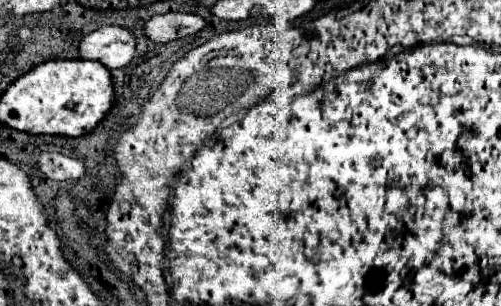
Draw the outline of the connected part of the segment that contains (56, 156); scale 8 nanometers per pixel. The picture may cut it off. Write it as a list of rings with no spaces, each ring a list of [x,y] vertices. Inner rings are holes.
[[[42,152],[38,156],[38,168],[50,180],[76,180],[84,176],[82,160],[64,156],[60,152]]]

